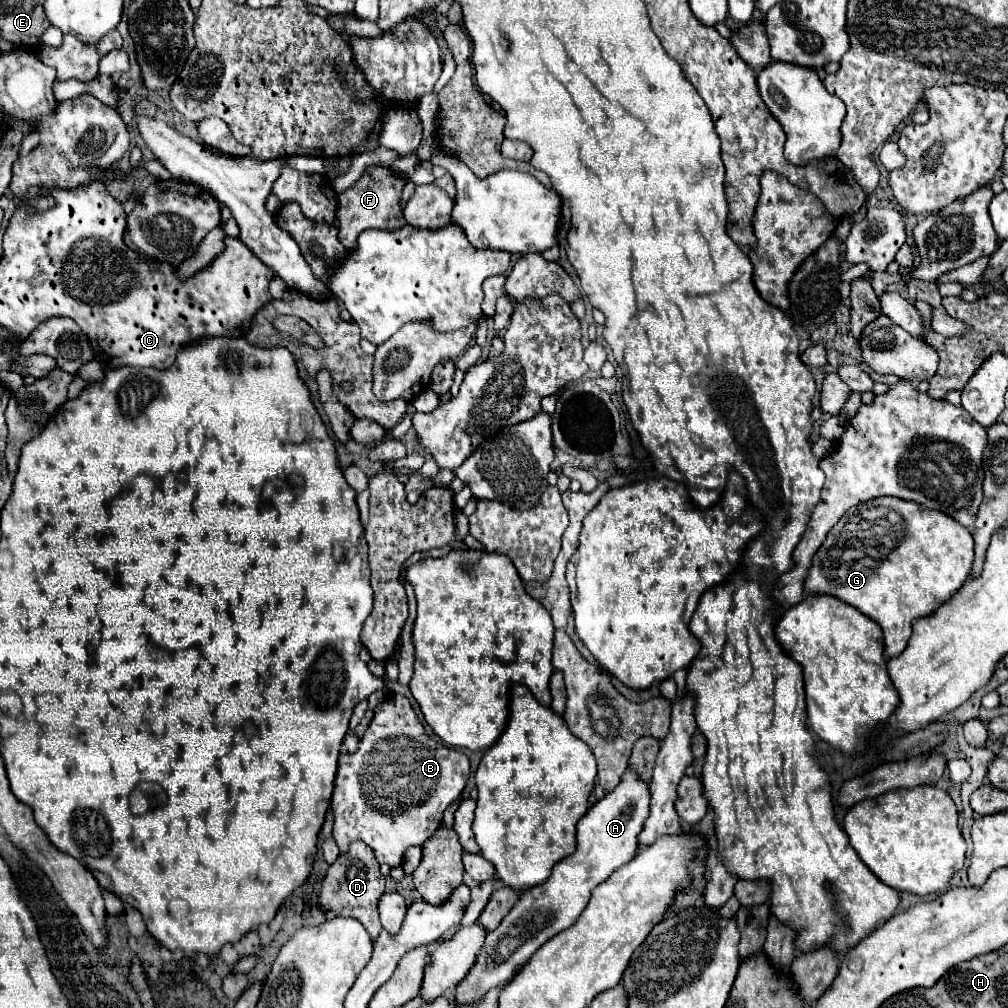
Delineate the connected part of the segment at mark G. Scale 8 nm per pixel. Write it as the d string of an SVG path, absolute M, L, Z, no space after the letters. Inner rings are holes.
M878 497L852 507L828 533L824 545L816 551L810 575L806 579L806 591L828 593L874 619L884 631L886 655L900 655L910 639L912 621L926 617L946 603L970 577L974 563L974 539L966 527L944 515L942 511L922 509L918 503Z

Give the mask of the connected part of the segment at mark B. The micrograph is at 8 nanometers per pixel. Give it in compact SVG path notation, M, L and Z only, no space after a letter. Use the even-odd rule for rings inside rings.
M394 693L392 697L386 697L382 703L376 705L374 717L364 737L360 739L360 749L352 755L340 755L338 761L338 773L332 793L332 813L334 839L340 851L346 851L352 841L360 839L374 849L378 863L398 867L408 847L422 845L442 825L442 813L460 797L468 777L470 761L462 751L448 749L446 745L434 741L418 721L418 715L404 695Z

